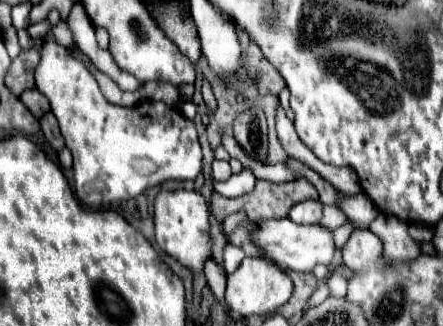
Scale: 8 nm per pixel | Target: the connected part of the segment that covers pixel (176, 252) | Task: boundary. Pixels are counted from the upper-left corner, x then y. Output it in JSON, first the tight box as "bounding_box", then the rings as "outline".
{"bounding_box":[154,191,212,273],"outline":[[[160,191],[154,201],[154,223],[156,223],[156,243],[158,247],[184,265],[190,273],[204,273],[204,265],[212,259],[212,235],[208,205],[198,191]]]}

